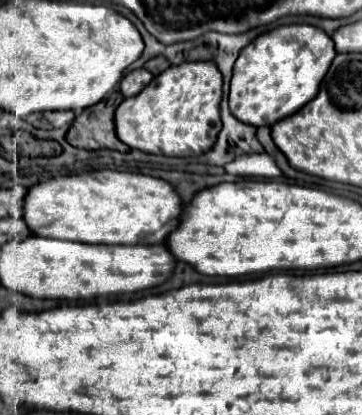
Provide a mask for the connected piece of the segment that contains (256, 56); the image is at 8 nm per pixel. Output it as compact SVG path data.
M282 25L258 35L236 59L230 83L230 111L236 119L254 127L272 127L276 121L294 115L304 103L316 97L336 49L332 39L312 25Z

